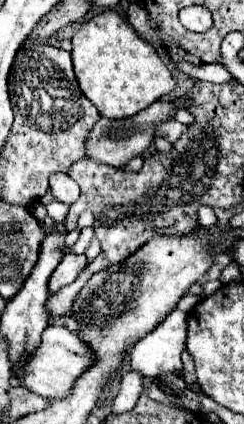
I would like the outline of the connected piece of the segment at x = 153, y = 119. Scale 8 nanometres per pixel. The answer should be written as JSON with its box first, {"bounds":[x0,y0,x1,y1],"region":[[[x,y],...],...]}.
{"bounds":[87,101,175,167],"region":[[[157,101],[153,105],[149,105],[147,109],[139,111],[137,115],[129,117],[129,119],[105,119],[99,117],[99,121],[93,125],[89,137],[87,137],[87,157],[97,161],[97,163],[105,163],[105,165],[113,165],[113,167],[123,167],[127,165],[127,161],[135,155],[141,155],[151,139],[153,139],[153,131],[155,127],[165,121],[171,119],[171,115],[175,113],[175,105],[167,103],[167,101]]]}

